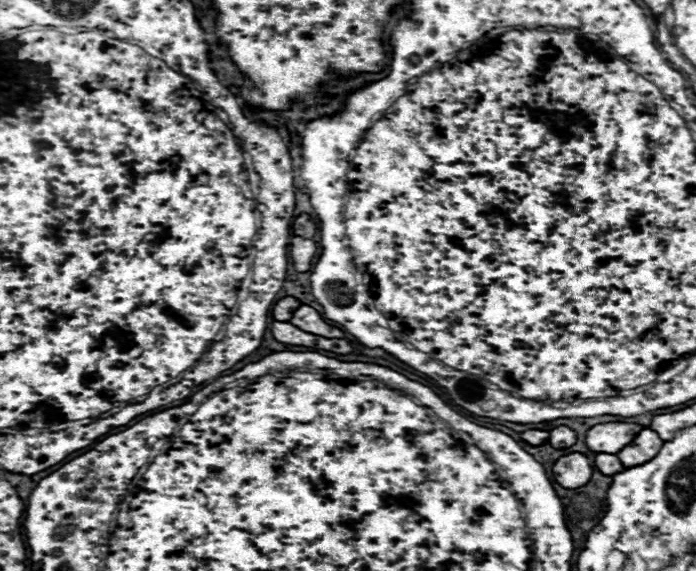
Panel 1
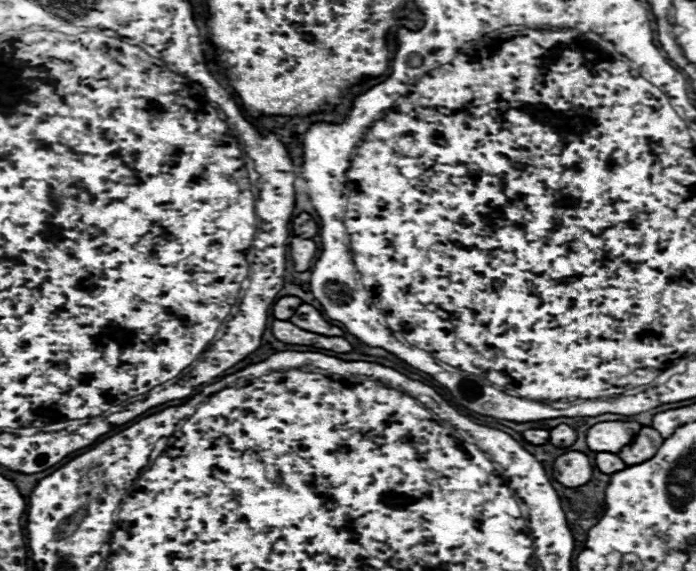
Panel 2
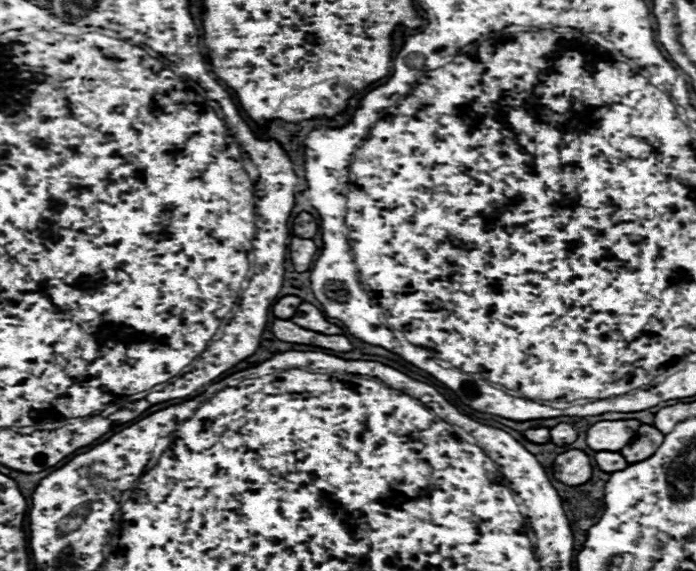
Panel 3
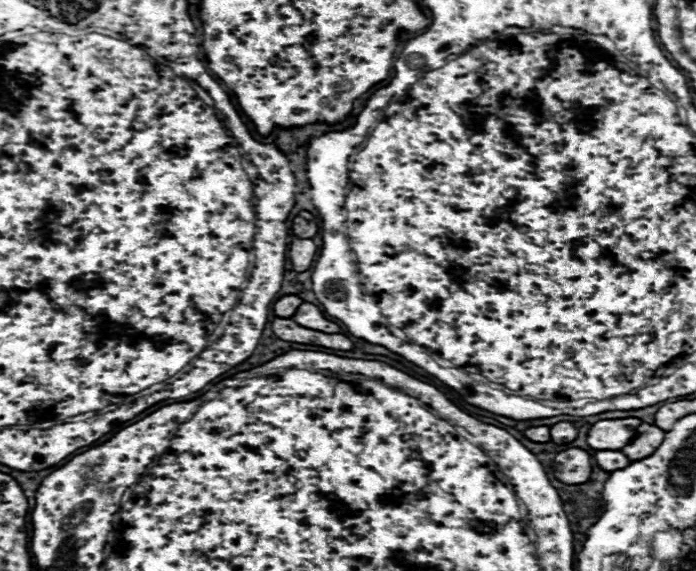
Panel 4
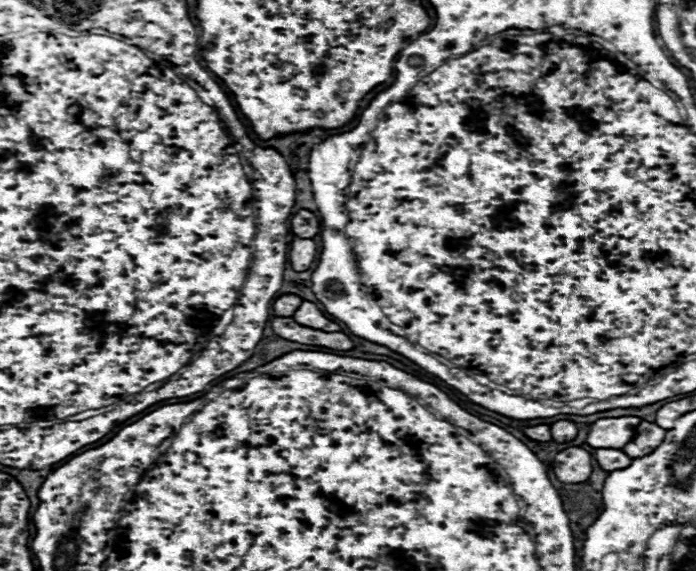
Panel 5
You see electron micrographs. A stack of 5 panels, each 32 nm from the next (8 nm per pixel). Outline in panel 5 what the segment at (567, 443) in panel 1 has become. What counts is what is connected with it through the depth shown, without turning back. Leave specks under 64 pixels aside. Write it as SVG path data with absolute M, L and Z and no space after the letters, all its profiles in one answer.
M558 420L558 422L554 422L550 428L552 428L552 440L556 440L556 442L574 440L576 434L578 434L576 424L570 422L570 420Z

